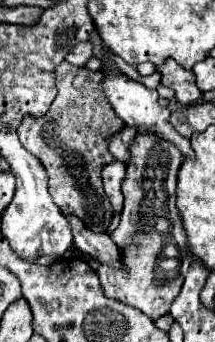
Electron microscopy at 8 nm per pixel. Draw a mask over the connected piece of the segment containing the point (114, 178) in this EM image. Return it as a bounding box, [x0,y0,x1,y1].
[102,160,124,212]

